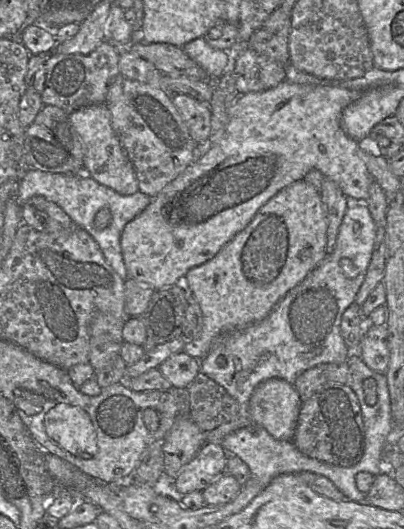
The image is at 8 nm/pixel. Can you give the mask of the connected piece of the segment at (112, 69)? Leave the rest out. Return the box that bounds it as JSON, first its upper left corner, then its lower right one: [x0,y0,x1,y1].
[41,40,123,114]

